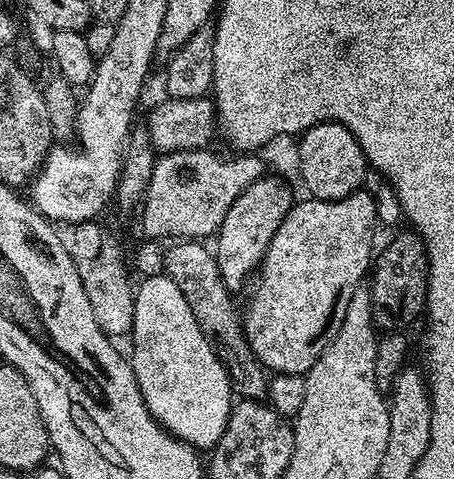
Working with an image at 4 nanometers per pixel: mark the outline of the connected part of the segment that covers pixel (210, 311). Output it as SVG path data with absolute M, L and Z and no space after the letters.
M181 239L165 249L164 276L170 277L183 291L183 299L187 299L187 307L191 307L191 315L195 315L195 323L210 338L217 358L229 376L229 386L238 398L246 401L260 401L269 392L269 377L261 360L249 349L249 340L243 332L243 317L233 306L234 294L223 283L223 275L219 275L219 263L214 250L208 244L197 239Z

